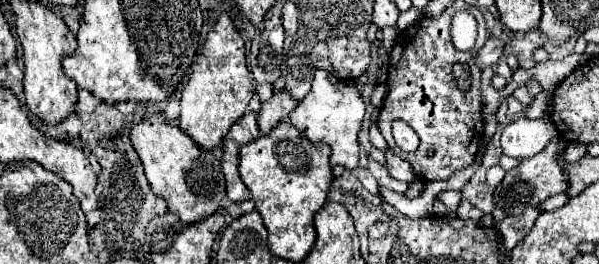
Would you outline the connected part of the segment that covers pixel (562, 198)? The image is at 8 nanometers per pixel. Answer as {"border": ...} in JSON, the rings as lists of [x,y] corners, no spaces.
{"border":[[[561,193],[561,195],[551,197],[549,201],[543,201],[541,207],[543,207],[543,211],[551,211],[551,209],[559,209],[559,207],[563,207],[567,201],[569,201],[569,195],[567,195],[567,193]]]}

